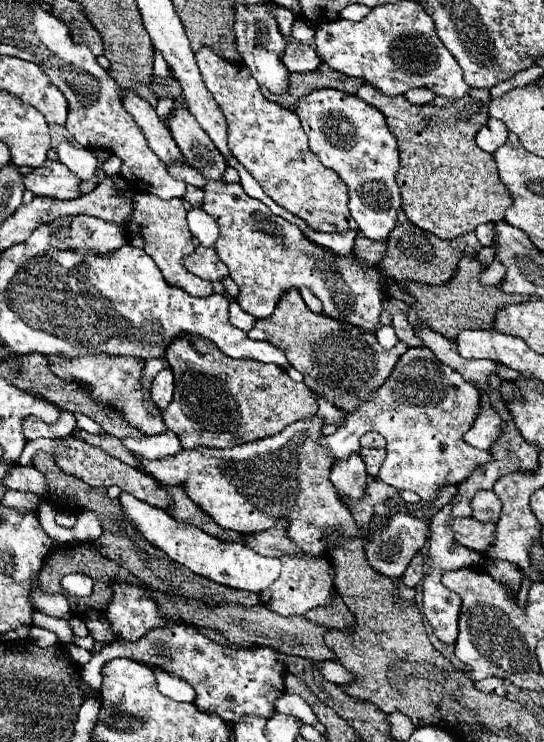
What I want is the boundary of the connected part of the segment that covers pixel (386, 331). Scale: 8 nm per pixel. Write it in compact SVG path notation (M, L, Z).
M382 326L382 328L378 328L378 330L376 330L376 338L378 338L380 346L382 346L382 348L386 348L386 350L390 350L390 348L398 342L392 326Z

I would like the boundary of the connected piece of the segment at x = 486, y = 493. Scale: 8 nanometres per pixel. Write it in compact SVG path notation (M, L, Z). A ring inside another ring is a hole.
M478 490L470 506L472 506L472 518L476 518L478 522L496 522L500 516L502 502L494 494L494 490Z

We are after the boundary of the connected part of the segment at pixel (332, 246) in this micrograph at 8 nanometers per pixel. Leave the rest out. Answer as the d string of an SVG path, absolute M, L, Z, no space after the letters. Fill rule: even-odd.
M288 210L282 212L282 216L288 218L288 222L296 224L300 228L300 232L310 240L314 242L316 246L322 246L324 250L336 254L336 256L350 256L352 254L352 246L354 246L354 238L356 238L356 232L332 232L332 234L324 234L324 232L316 232L312 228L308 228L304 224L304 220L300 220L298 216L292 216Z

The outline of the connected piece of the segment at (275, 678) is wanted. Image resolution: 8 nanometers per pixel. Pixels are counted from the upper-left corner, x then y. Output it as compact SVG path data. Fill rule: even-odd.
M172 624L170 628L156 628L144 636L144 640L132 644L112 644L112 648L102 648L98 654L90 658L88 664L82 666L80 676L94 690L102 684L102 666L114 658L132 658L144 656L144 660L152 660L152 664L160 664L160 668L168 668L182 680L186 680L196 690L196 706L206 712L216 712L224 722L232 722L244 714L256 714L262 718L270 718L274 712L274 700L284 692L284 664L280 664L276 650L272 648L240 648L232 650L228 646L216 644L202 636L192 626Z

